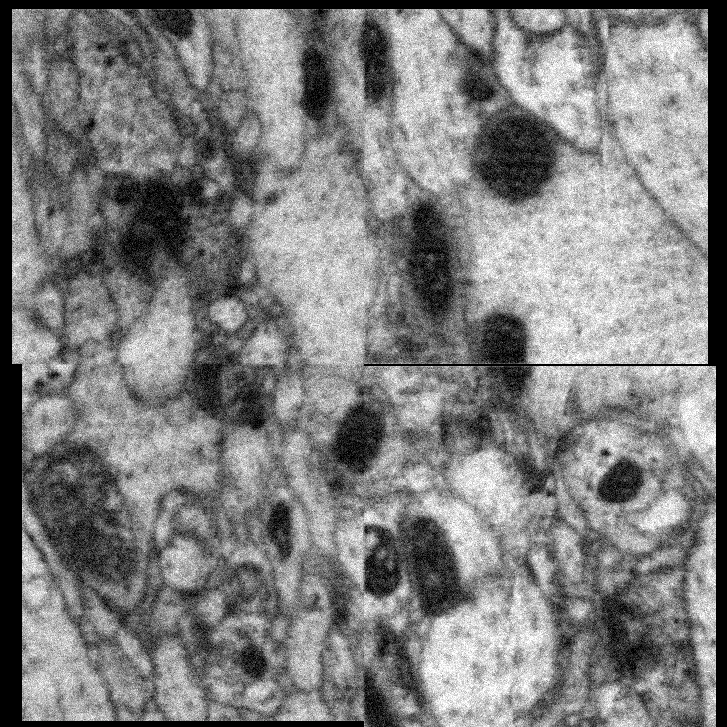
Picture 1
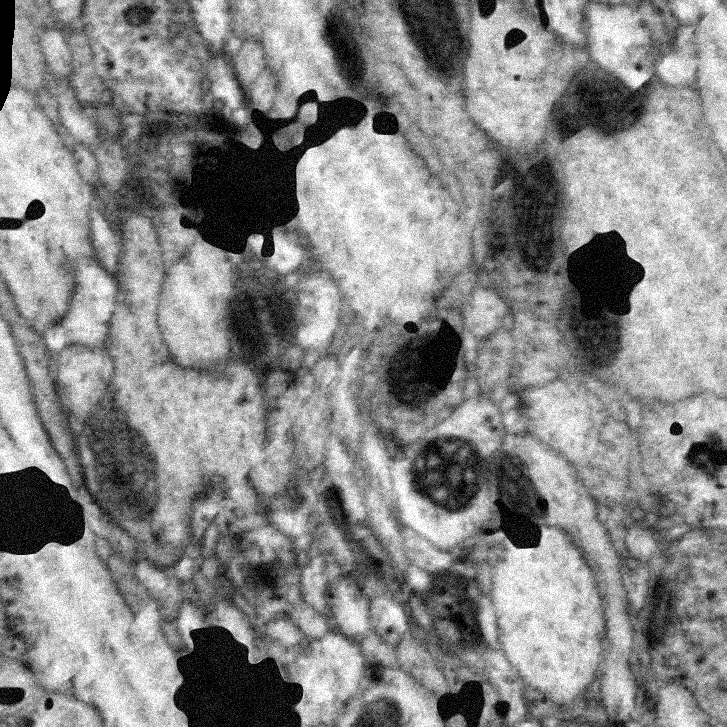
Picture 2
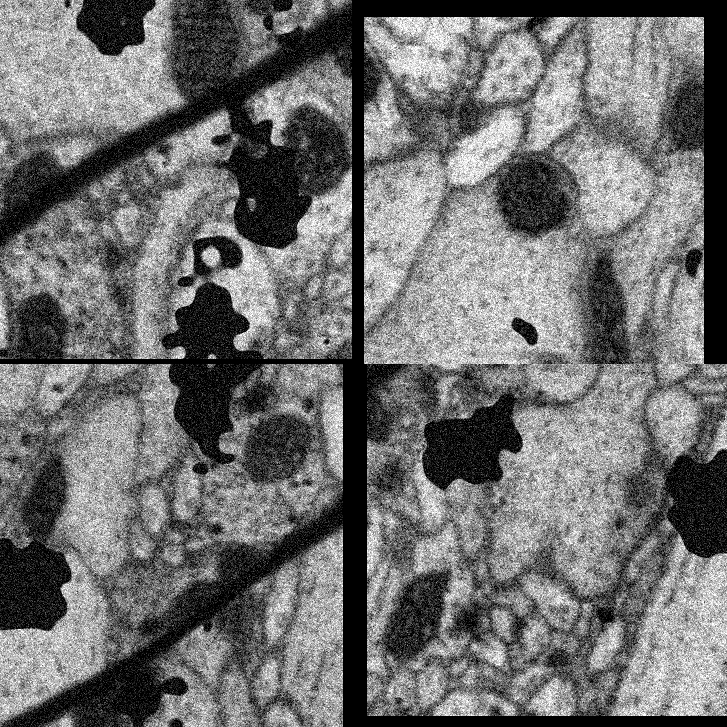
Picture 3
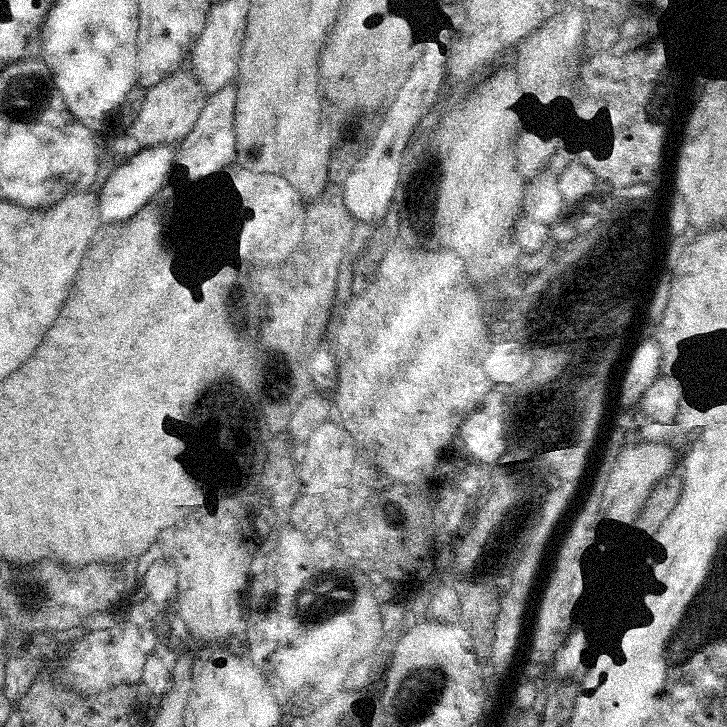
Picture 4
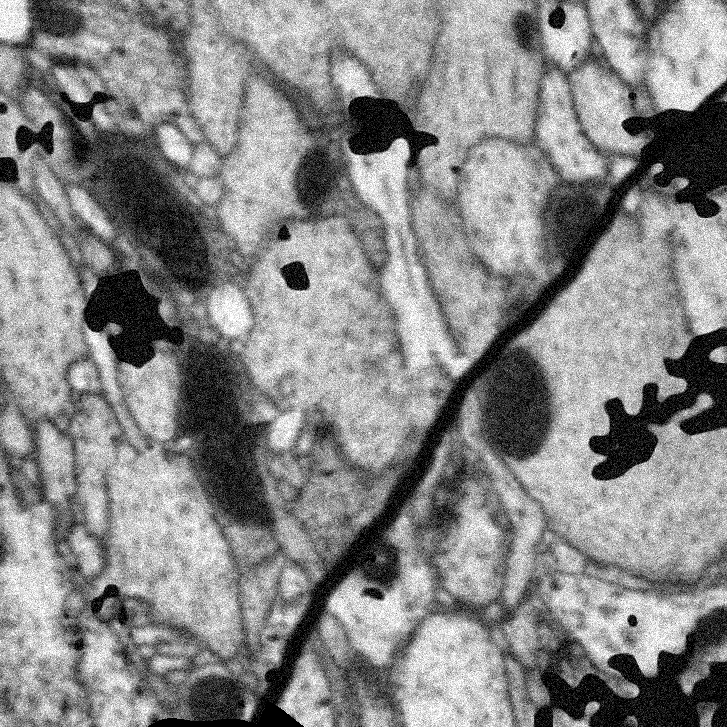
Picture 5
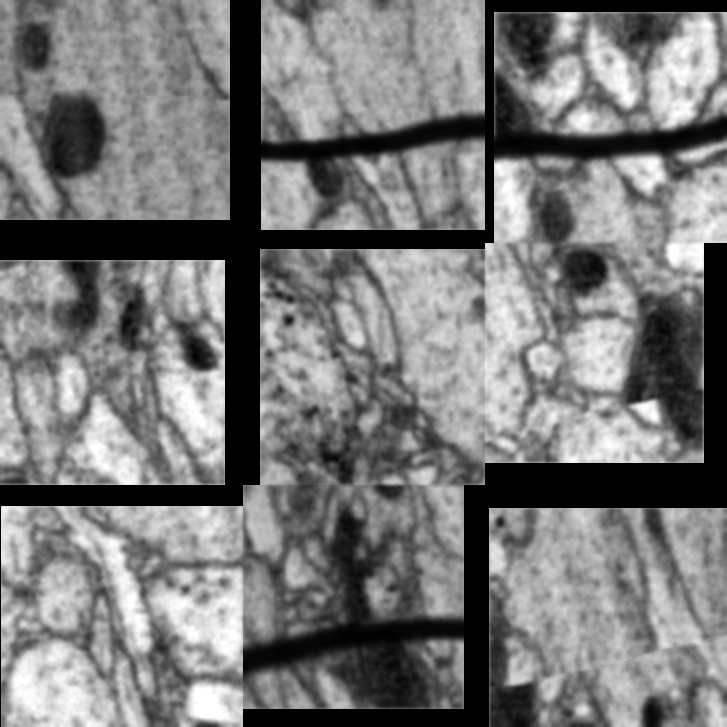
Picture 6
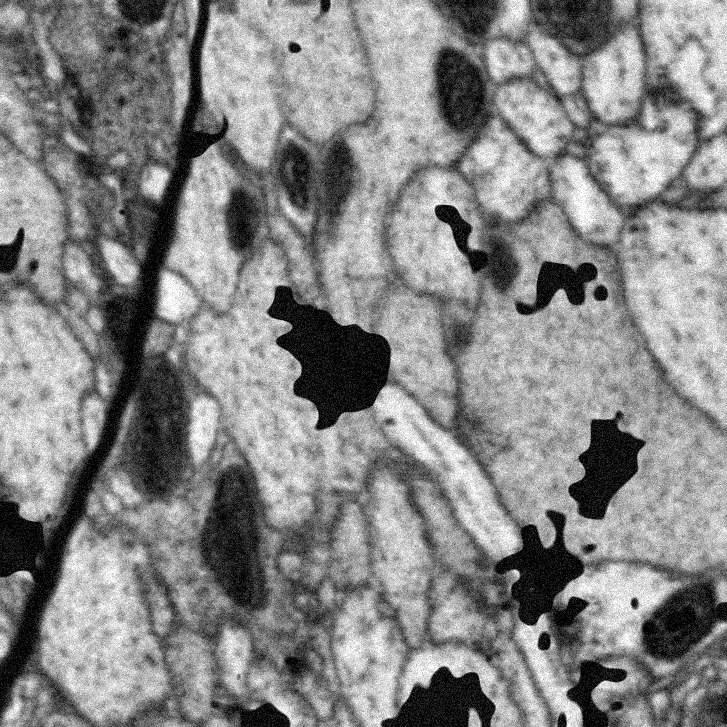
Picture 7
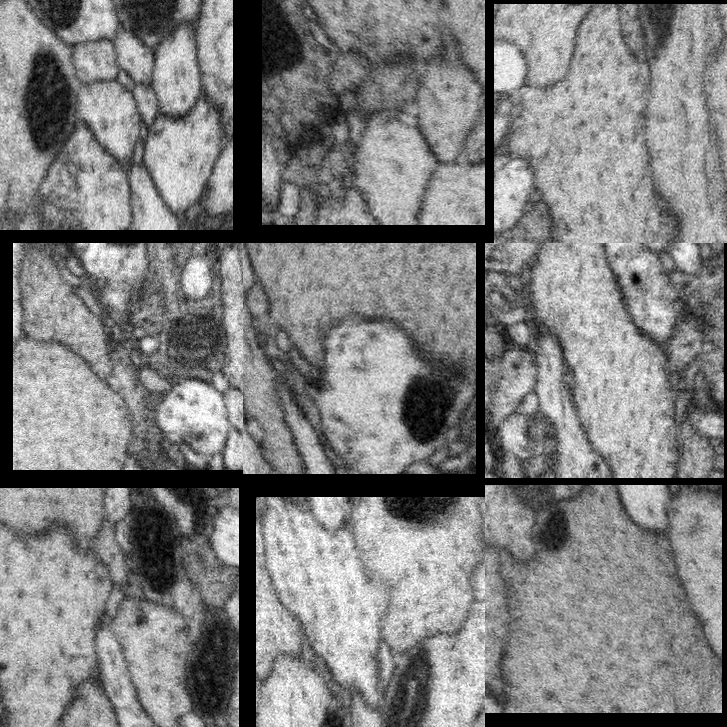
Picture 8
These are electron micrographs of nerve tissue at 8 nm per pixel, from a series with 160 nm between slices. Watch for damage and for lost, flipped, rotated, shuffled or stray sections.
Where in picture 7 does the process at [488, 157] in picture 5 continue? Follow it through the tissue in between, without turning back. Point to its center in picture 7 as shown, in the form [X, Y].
[436, 230]

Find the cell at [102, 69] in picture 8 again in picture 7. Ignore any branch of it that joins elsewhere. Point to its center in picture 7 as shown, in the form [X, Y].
[505, 57]

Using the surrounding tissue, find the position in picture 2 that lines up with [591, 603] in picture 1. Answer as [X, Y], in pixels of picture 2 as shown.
[651, 568]

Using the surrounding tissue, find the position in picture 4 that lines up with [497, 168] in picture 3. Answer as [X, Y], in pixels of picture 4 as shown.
[159, 177]

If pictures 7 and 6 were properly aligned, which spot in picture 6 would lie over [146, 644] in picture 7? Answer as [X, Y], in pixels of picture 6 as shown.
[6, 430]

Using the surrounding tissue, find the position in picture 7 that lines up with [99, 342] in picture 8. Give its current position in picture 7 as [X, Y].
[37, 144]

